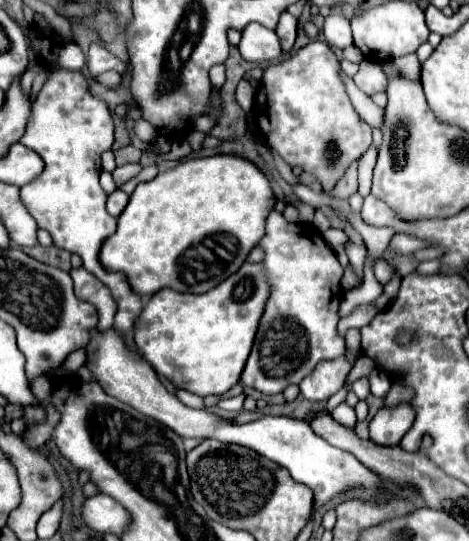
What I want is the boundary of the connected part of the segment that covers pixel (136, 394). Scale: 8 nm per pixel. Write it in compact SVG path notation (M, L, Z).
M114 328L106 332L92 330L92 338L86 348L88 348L86 366L92 370L92 374L96 376L98 384L104 388L106 394L112 394L120 402L130 404L134 410L138 410L148 418L154 418L156 422L164 422L164 426L176 430L176 434L180 434L182 438L212 438L226 444L240 444L258 452L260 456L266 456L268 460L286 468L296 482L312 488L314 508L326 504L330 498L350 488L356 486L374 488L378 484L378 476L370 472L362 462L358 462L354 454L338 450L324 438L318 438L310 428L310 422L306 420L286 416L264 416L256 422L232 424L212 412L184 406L174 394L170 394L164 388L154 368L126 348L122 336Z

